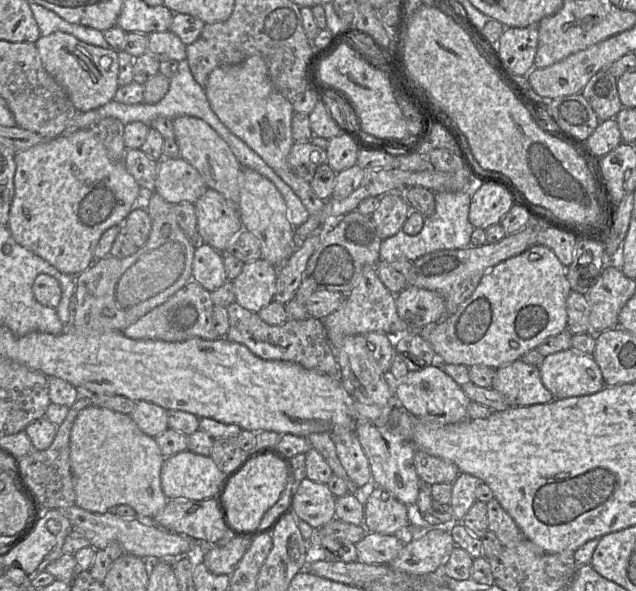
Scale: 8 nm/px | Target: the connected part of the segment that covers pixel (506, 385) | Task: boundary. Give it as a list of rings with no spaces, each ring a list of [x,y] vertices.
[[[520,358],[496,369],[491,388],[501,393],[510,407],[543,404],[554,399],[541,381],[539,365],[527,363]]]

